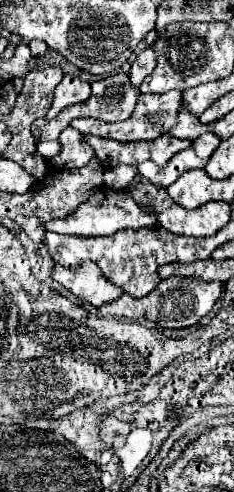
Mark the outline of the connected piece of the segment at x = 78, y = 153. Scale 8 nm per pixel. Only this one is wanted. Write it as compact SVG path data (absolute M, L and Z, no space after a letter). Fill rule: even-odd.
M64 129L60 133L60 153L52 159L48 159L48 167L50 171L58 171L58 169L72 169L72 167L84 167L92 157L94 157L94 149L88 147L80 133L76 129Z

